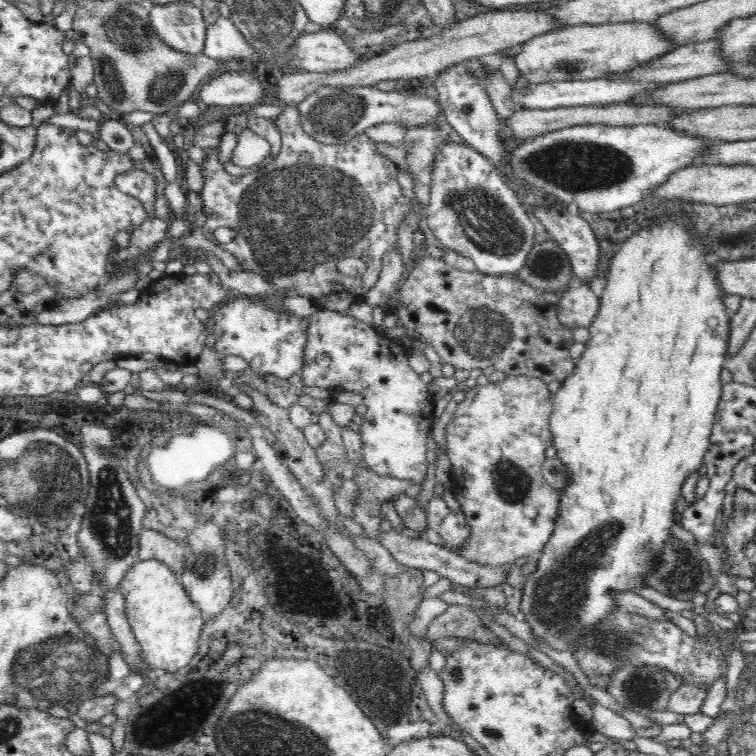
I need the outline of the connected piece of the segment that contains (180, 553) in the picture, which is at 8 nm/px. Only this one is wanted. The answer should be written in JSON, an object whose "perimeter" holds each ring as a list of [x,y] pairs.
{"perimeter":[[[144,527],[140,533],[139,560],[159,560],[176,572],[183,571],[183,564],[188,554],[186,545],[172,540],[172,537],[164,536],[164,533],[154,532]]]}

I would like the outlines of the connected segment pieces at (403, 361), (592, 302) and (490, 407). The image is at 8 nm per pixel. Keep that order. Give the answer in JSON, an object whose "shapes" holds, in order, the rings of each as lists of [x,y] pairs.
{"shapes":[[[[319,309],[310,315],[311,324],[308,340],[304,348],[304,366],[302,372],[306,386],[318,386],[330,392],[332,401],[342,392],[355,392],[363,396],[367,413],[363,416],[361,427],[356,428],[362,439],[362,455],[368,470],[378,475],[407,480],[411,484],[421,484],[426,478],[428,458],[426,457],[426,440],[430,435],[434,416],[436,397],[427,388],[427,378],[416,373],[409,365],[408,356],[395,338],[385,337],[379,330],[356,320],[345,312]]],[[[583,283],[577,289],[565,291],[561,293],[561,298],[554,305],[555,314],[559,322],[567,328],[589,328],[592,322],[596,320],[596,315],[599,311],[600,298],[592,292],[590,285]]],[[[506,376],[505,380],[499,383],[489,383],[484,386],[476,385],[474,388],[465,390],[465,398],[462,402],[457,403],[454,416],[449,420],[445,430],[446,447],[445,453],[451,462],[451,476],[454,476],[456,484],[462,488],[464,492],[464,500],[462,500],[462,514],[465,515],[468,521],[468,527],[472,529],[472,534],[468,536],[468,540],[458,546],[458,548],[451,548],[447,543],[442,546],[458,555],[462,555],[464,559],[474,561],[484,565],[502,566],[503,564],[512,564],[516,558],[522,556],[530,557],[534,554],[539,554],[540,550],[544,548],[555,528],[556,516],[560,512],[560,492],[552,486],[548,485],[541,474],[544,460],[546,460],[546,448],[552,446],[552,431],[550,431],[550,417],[553,411],[554,393],[548,389],[548,384],[542,379],[532,378],[529,376]]]]}

